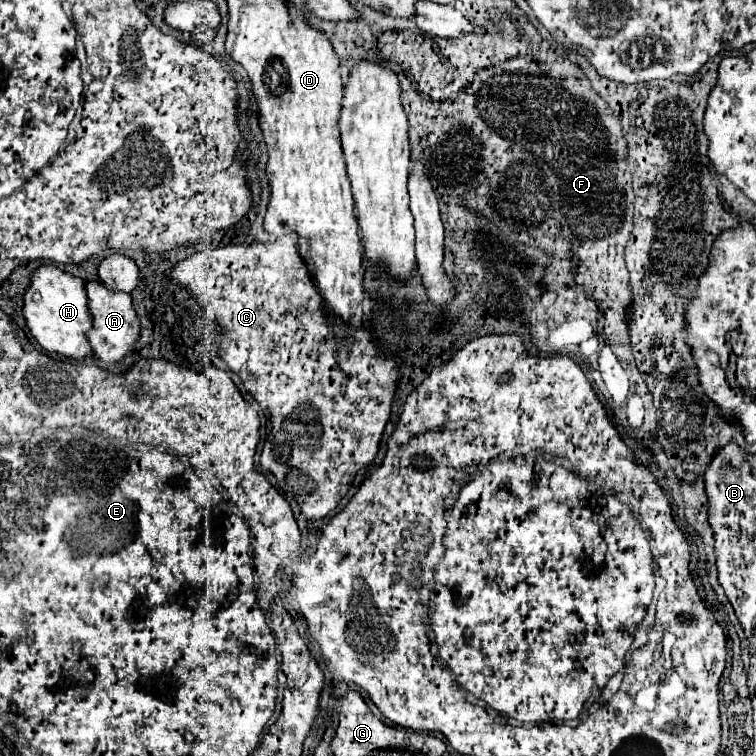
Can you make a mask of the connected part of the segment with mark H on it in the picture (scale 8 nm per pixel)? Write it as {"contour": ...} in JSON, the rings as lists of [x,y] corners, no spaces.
{"contour":[[[53,264],[37,268],[31,278],[31,286],[25,294],[23,314],[33,338],[47,352],[55,352],[77,360],[93,354],[93,346],[89,342],[89,330],[93,328],[93,320],[89,314],[85,282],[81,282],[81,278],[63,272]]]}

